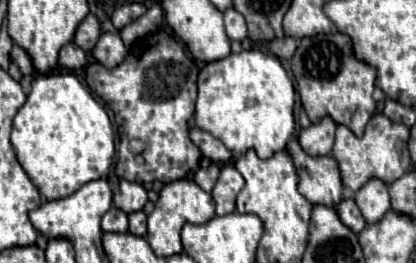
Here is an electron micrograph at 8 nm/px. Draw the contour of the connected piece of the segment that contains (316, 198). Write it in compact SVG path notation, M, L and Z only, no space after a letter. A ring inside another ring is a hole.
M295 139L289 143L287 149L297 167L299 191L303 193L303 197L307 197L307 201L311 201L313 205L337 207L345 199L345 187L337 161L331 155L307 155Z

